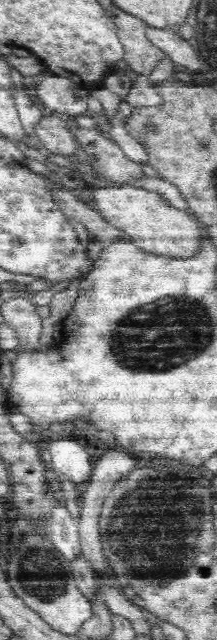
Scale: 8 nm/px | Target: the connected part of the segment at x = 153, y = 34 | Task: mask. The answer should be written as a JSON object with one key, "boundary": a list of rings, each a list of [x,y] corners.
{"boundary":[[[148,26],[146,36],[153,45],[169,55],[176,65],[184,65],[189,69],[199,69],[199,59],[187,42],[187,37],[181,38],[171,28],[157,29],[151,26]]]}

